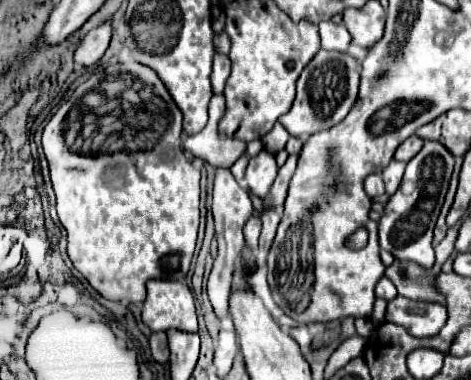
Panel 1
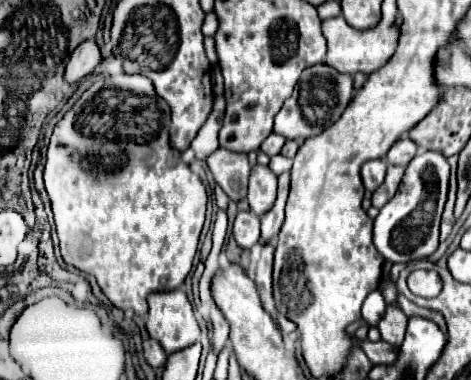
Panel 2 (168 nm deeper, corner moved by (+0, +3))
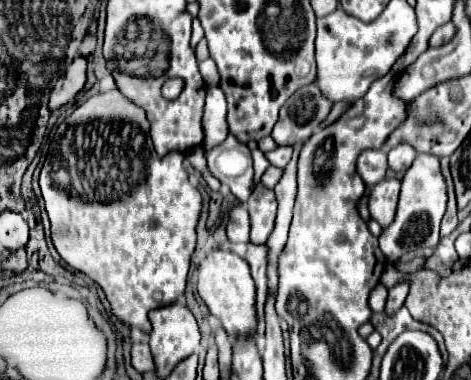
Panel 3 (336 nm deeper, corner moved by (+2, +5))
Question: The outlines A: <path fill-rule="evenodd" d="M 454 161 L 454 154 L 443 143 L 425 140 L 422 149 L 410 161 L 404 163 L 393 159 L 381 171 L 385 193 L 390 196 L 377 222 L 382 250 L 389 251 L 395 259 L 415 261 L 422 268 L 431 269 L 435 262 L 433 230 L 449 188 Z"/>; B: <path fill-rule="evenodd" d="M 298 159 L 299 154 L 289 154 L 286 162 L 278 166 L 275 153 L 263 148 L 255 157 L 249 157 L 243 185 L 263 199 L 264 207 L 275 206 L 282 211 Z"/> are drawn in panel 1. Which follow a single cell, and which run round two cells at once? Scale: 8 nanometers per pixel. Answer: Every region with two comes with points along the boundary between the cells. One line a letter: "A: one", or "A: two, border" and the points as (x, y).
A: two, border (407, 163), (400, 183), (391, 196)
B: two, border (279, 166), (270, 185), (269, 192), (264, 199)

